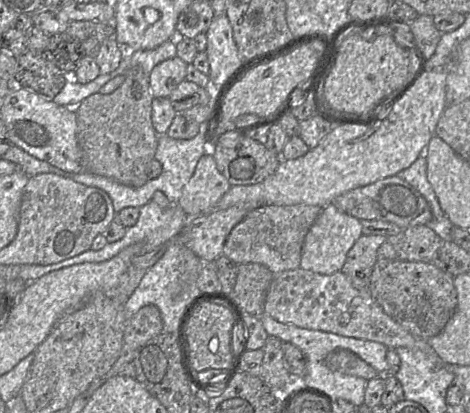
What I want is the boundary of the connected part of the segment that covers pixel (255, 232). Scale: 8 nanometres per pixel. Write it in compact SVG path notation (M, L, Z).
M313 205L261 206L250 211L230 232L222 255L235 264L258 263L273 274L300 268L305 237L323 208Z

